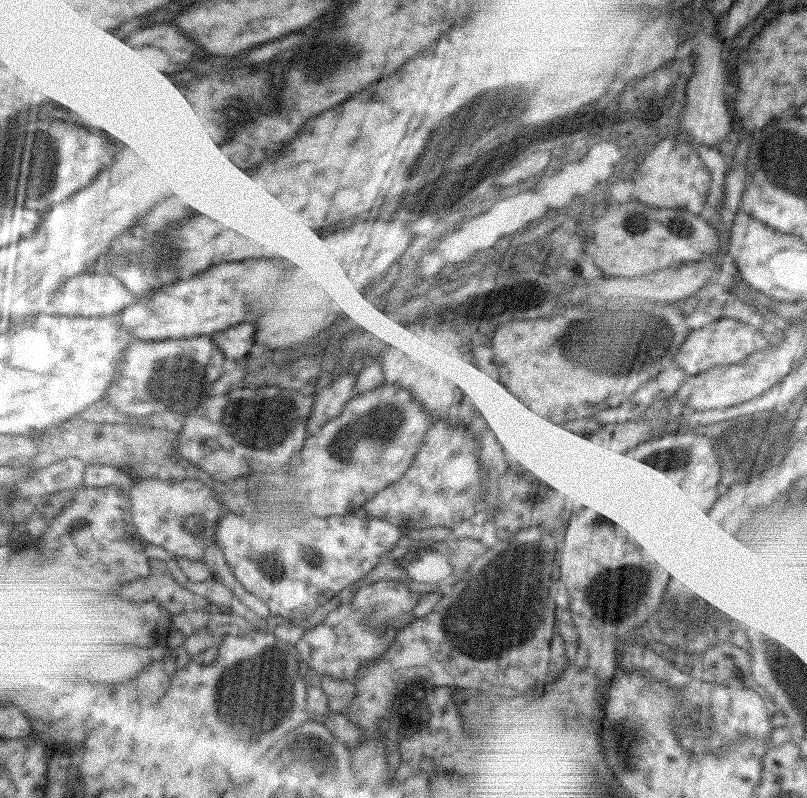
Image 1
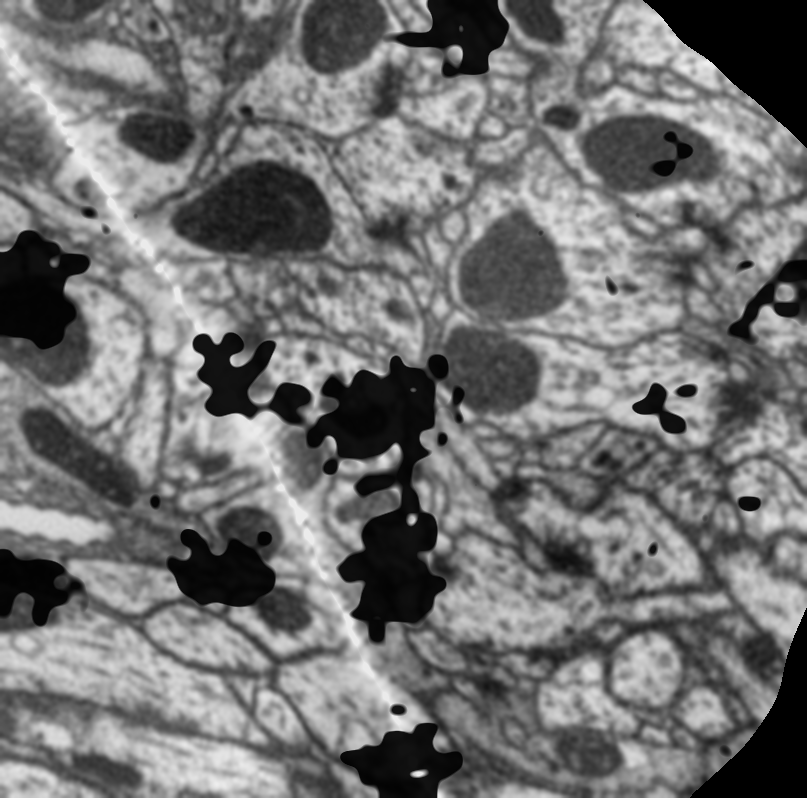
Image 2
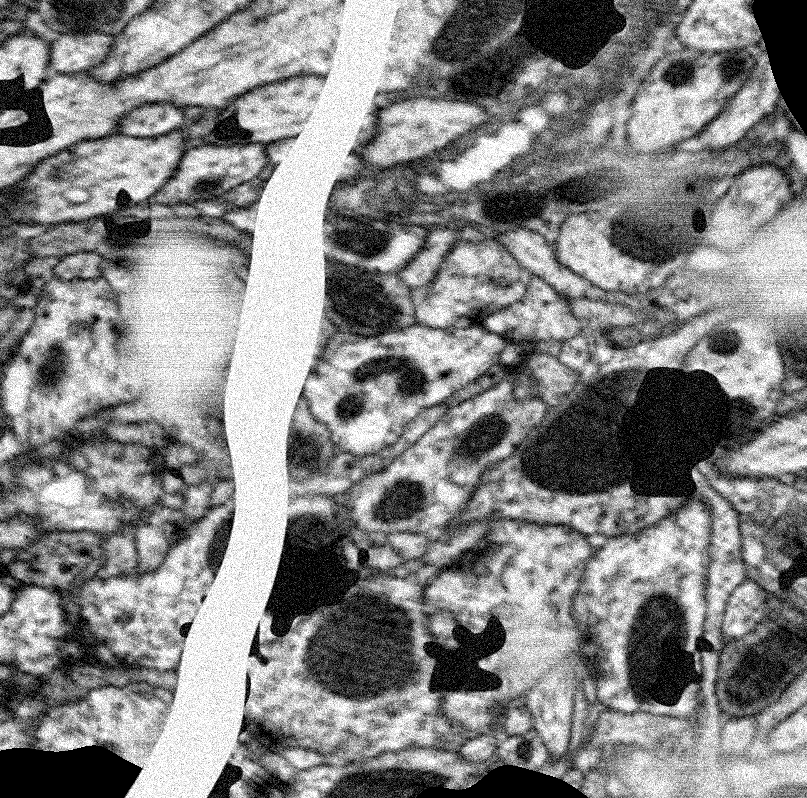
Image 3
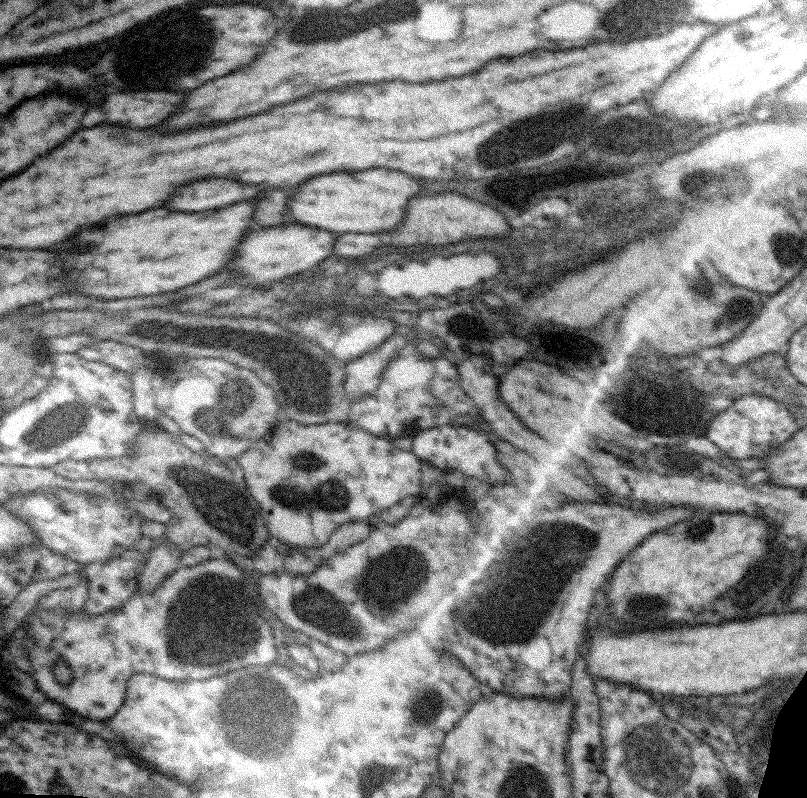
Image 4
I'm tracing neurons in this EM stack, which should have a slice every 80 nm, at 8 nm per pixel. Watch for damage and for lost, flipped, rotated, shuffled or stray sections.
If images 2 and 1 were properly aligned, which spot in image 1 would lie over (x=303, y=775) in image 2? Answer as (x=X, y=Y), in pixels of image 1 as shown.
(x=34, y=280)

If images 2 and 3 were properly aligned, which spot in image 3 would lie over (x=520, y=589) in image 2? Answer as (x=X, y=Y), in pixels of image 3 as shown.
(x=79, y=379)

